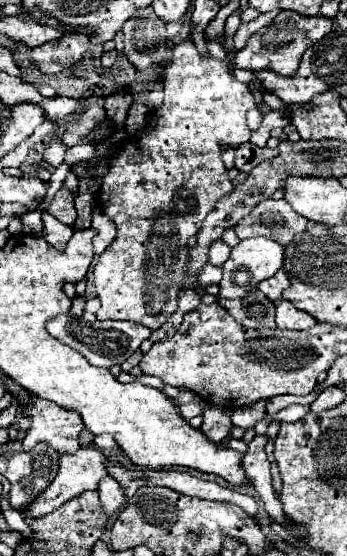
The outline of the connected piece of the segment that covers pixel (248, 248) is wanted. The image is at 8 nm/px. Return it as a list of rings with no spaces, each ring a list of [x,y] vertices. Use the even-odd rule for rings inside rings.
[[[249,238],[241,240],[233,250],[229,260],[223,264],[223,280],[219,282],[219,298],[243,298],[249,290],[257,290],[257,282],[271,278],[283,266],[283,248],[269,238]]]

